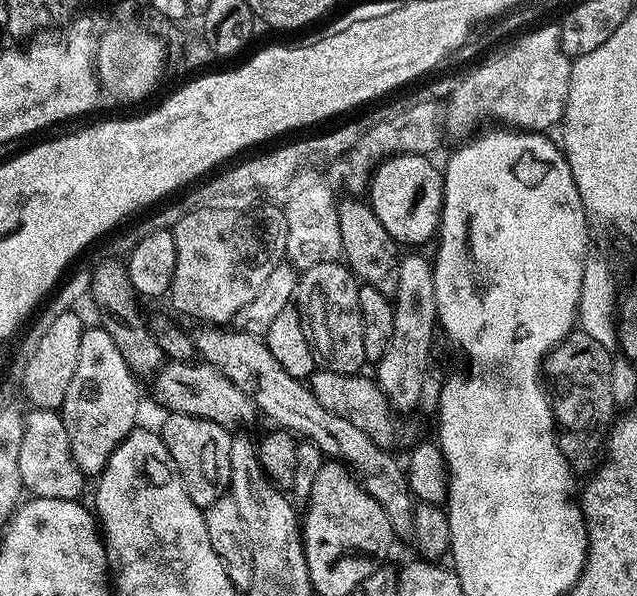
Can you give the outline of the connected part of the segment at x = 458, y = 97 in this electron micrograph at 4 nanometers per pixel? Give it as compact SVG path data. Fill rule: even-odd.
M556 24L535 28L530 28L526 37L518 36L518 41L498 57L464 74L460 88L445 106L444 128L449 137L472 134L480 121L497 122L522 131L549 131L560 122L567 103L571 59L563 51L561 30Z

